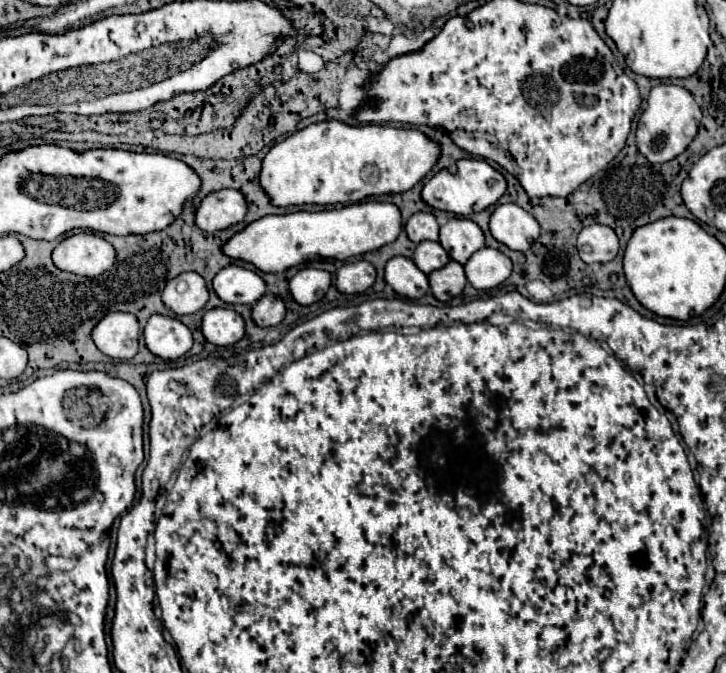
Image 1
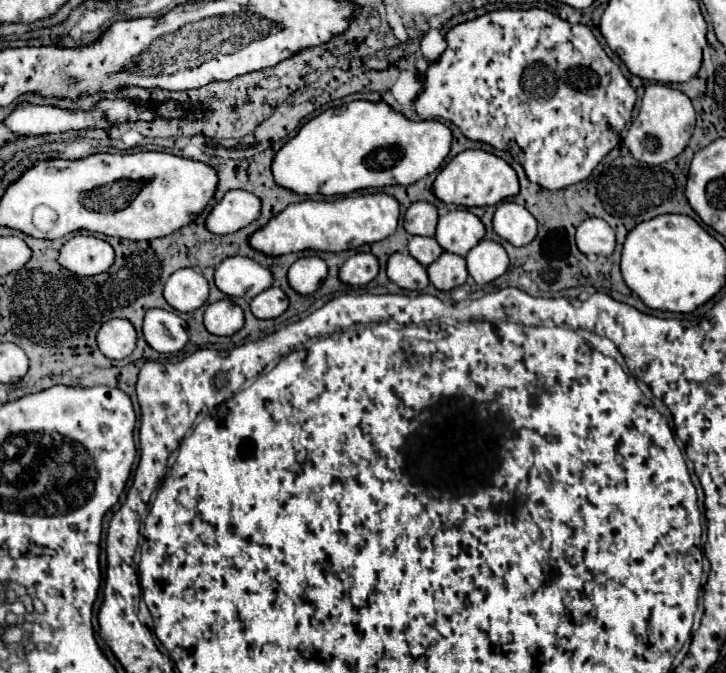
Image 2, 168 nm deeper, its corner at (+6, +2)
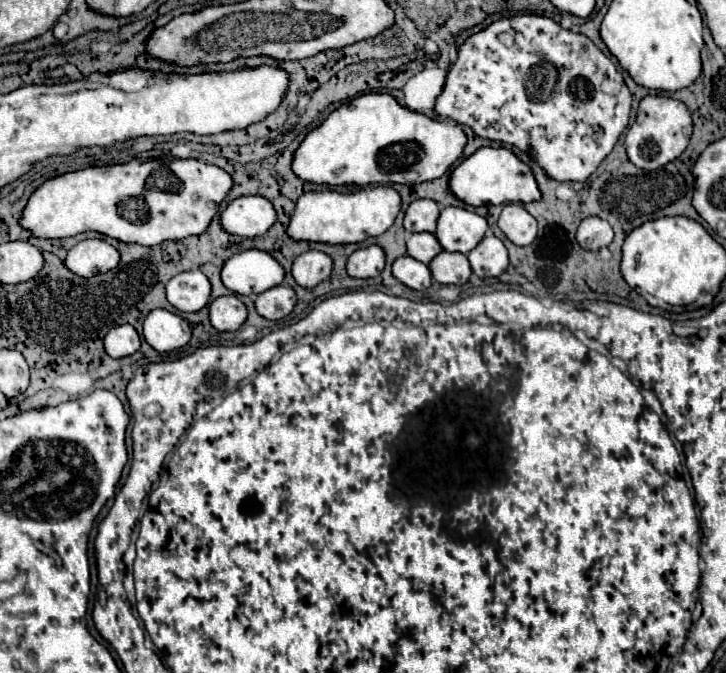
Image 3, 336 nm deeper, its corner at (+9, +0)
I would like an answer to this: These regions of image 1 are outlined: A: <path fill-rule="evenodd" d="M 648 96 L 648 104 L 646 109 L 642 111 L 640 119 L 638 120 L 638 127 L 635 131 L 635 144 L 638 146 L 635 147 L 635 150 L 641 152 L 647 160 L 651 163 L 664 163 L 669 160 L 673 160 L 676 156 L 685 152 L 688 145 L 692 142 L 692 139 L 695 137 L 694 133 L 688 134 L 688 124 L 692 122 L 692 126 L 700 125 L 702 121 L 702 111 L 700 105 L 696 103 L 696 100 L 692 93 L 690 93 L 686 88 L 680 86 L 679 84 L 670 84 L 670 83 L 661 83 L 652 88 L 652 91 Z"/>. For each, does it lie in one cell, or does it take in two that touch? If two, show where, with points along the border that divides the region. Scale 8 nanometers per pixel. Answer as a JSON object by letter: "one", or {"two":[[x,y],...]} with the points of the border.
{"A":"one"}

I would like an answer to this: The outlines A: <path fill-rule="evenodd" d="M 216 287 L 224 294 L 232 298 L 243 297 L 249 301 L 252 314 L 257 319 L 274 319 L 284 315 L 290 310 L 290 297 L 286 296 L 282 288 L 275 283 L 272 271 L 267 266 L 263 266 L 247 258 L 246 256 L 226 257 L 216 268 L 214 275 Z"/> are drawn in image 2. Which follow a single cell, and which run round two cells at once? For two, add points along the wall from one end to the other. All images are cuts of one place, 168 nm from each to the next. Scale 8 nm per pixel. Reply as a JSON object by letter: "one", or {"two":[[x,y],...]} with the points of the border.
{"A":{"two":[[275,283],[260,291],[249,301]]}}

